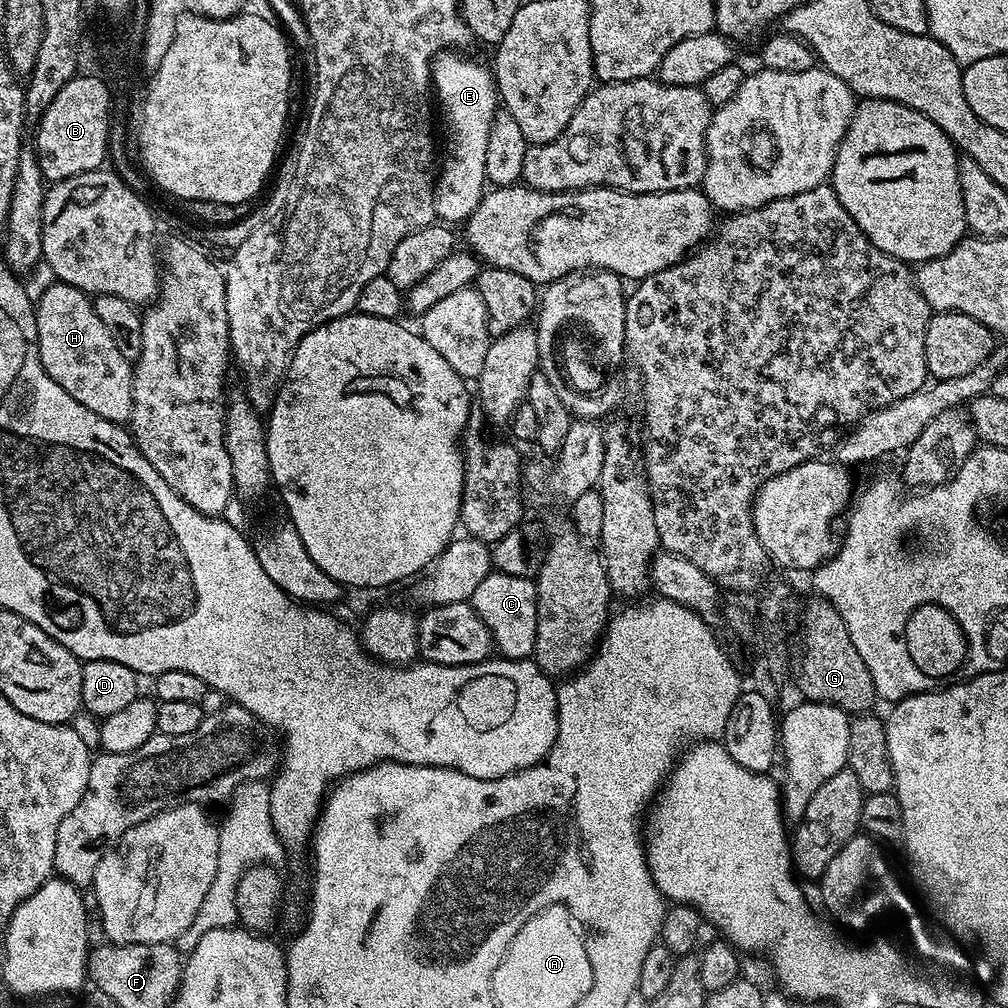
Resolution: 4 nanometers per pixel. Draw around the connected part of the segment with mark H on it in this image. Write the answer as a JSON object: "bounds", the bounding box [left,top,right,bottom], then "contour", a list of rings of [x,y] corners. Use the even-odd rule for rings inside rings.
{"bounds":[35,282,133,425],"contour":[[[52,282],[52,285],[35,301],[36,341],[38,354],[46,374],[70,394],[70,398],[82,402],[86,410],[94,410],[98,418],[106,418],[115,424],[127,425],[132,418],[132,369],[133,365],[122,358],[122,350],[114,342],[110,330],[106,330],[90,299],[89,293],[78,290],[69,284]]]}

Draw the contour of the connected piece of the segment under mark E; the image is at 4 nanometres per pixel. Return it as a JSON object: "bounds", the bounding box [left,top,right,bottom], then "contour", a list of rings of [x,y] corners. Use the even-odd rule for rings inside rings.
{"bounds":[432,50,498,226],"contour":[[[445,50],[440,53],[439,56],[435,57],[432,61],[432,87],[434,89],[435,99],[444,107],[444,116],[448,119],[448,141],[443,141],[442,148],[448,151],[448,157],[443,157],[442,163],[438,168],[438,175],[436,178],[436,201],[434,202],[434,210],[436,211],[436,220],[443,222],[449,226],[459,225],[461,222],[466,222],[470,214],[474,214],[474,210],[478,206],[480,199],[484,197],[486,191],[486,142],[490,142],[490,126],[494,122],[498,111],[498,93],[496,91],[496,80],[492,76],[491,67],[487,63],[479,64],[476,60],[471,60],[470,57],[464,56],[468,54],[461,54],[456,50]]]}

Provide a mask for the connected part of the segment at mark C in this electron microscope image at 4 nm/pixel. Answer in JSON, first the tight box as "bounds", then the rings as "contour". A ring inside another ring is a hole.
{"bounds":[471,571,536,660],"contour":[[[498,571],[482,578],[478,590],[474,590],[471,606],[486,622],[492,635],[495,651],[505,660],[526,660],[534,653],[536,637],[536,581],[526,576],[511,576]]]}

